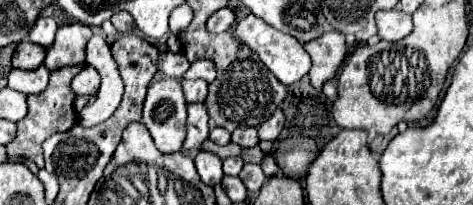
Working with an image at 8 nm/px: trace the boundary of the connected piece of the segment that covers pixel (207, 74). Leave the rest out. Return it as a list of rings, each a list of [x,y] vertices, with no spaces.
[[[210,59],[192,63],[190,69],[184,75],[184,79],[204,79],[206,83],[212,83],[214,77],[216,77],[216,67],[212,67],[212,61]]]

